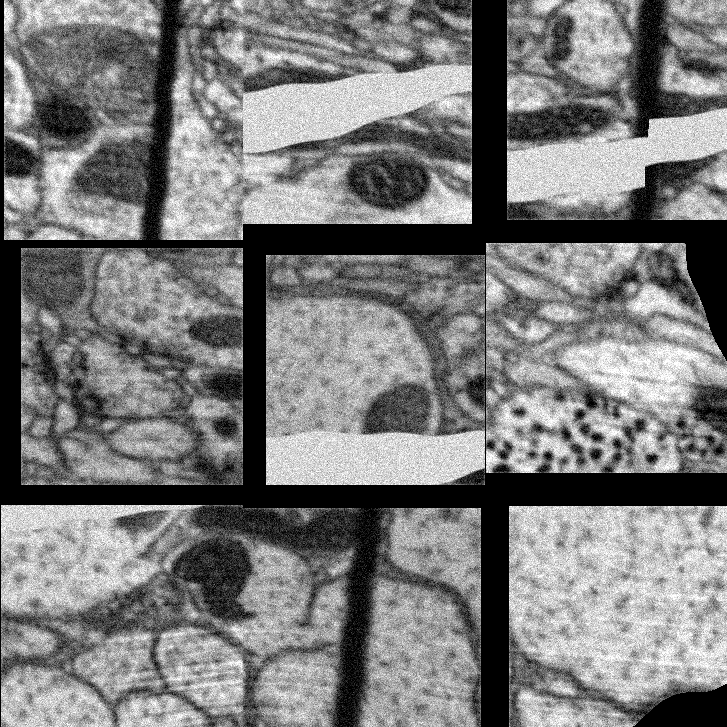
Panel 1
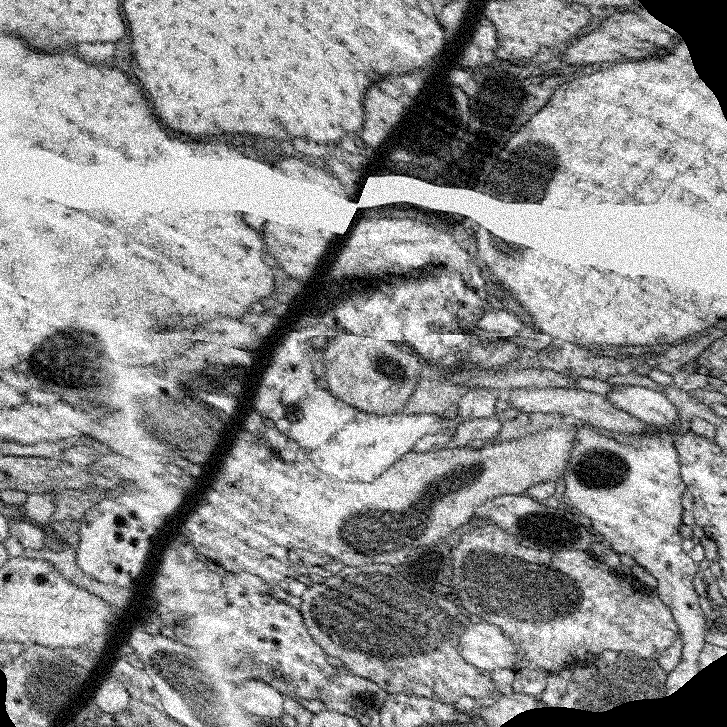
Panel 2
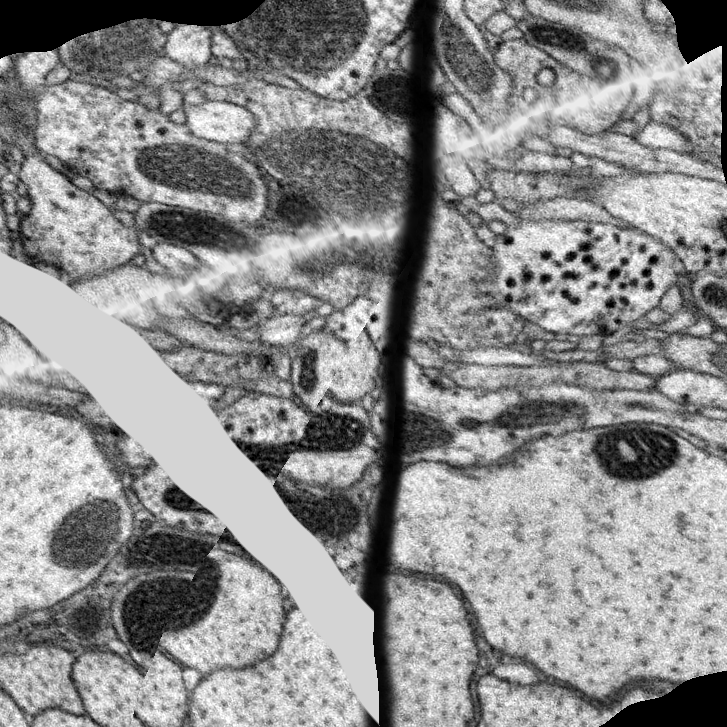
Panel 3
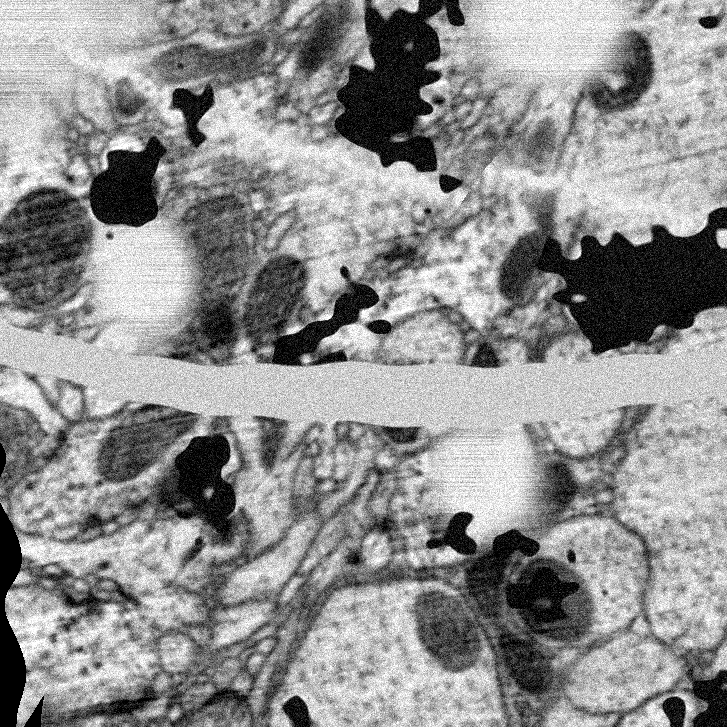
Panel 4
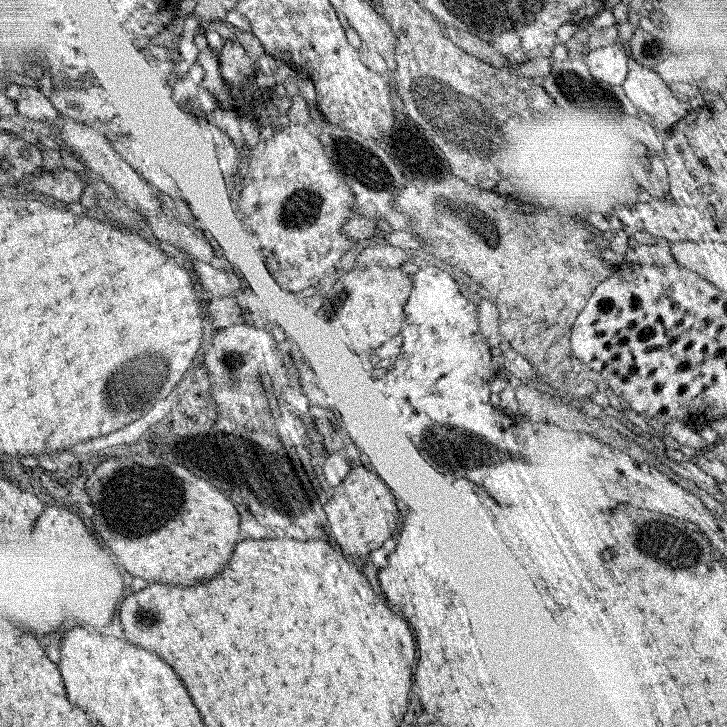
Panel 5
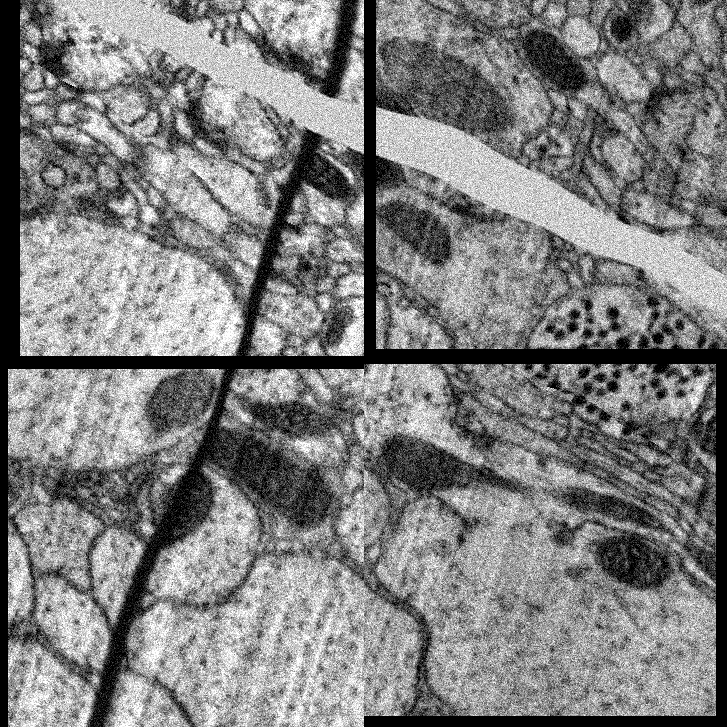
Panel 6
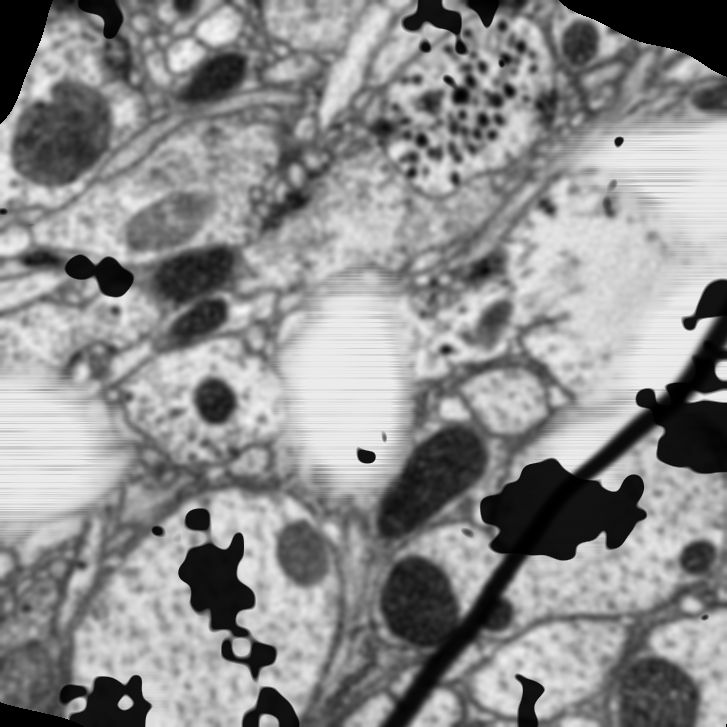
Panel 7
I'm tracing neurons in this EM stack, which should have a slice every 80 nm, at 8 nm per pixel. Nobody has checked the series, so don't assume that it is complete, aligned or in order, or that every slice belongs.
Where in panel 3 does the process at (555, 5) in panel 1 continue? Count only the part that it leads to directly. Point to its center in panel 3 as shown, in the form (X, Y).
(281, 332)

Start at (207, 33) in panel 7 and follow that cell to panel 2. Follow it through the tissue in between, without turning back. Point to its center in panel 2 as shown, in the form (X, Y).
(257, 697)

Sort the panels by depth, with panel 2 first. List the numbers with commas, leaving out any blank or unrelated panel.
2, 4, 3, 1, 6, 5, 7

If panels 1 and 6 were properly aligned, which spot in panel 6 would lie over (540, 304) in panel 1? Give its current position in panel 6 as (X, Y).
(670, 197)

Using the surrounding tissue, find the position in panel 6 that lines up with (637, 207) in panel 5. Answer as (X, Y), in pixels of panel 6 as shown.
(607, 187)

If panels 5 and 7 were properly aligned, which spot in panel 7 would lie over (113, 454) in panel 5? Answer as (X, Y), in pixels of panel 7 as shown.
(365, 605)

